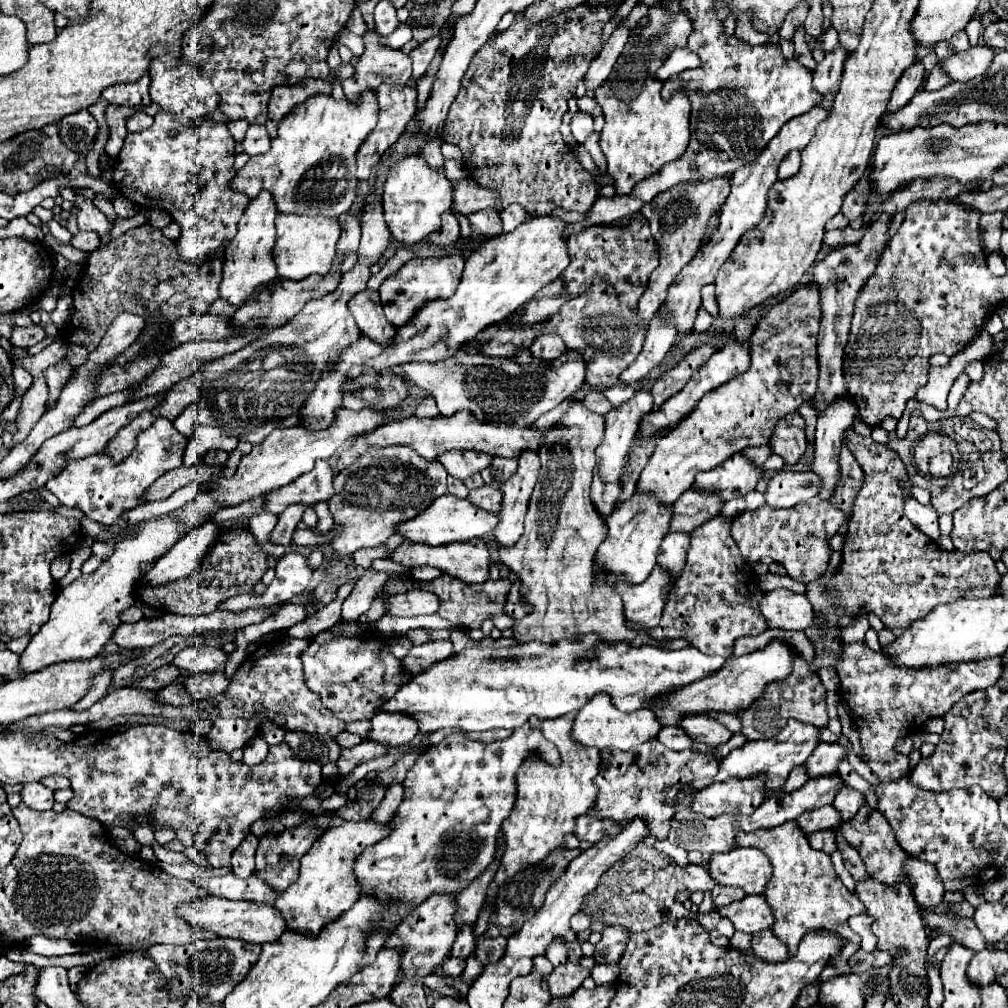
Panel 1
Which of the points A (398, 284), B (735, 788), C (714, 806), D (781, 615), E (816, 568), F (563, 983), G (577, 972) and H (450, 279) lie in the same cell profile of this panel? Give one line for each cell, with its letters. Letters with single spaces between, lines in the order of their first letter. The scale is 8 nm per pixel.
A H
B C
D
E
F G

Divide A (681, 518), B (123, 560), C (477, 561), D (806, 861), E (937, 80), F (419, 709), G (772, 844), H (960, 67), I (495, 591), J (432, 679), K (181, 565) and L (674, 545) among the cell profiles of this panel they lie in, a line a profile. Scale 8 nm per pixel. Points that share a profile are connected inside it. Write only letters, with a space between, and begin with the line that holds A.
A
B
C
D G
E
F J
H
I
K
L

